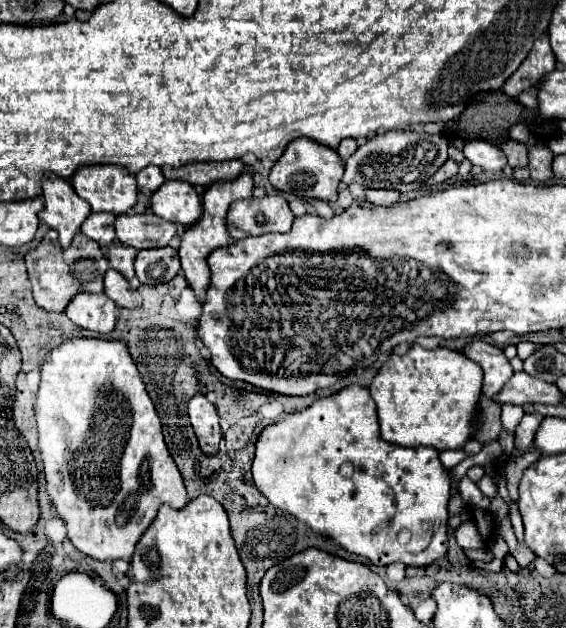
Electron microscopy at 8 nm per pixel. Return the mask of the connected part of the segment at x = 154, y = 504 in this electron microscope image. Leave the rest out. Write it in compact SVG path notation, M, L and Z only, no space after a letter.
M70 339L64 345L56 347L48 357L46 363L42 365L42 381L40 381L40 391L38 391L38 399L36 399L36 421L38 421L38 445L42 451L42 459L44 459L44 473L46 473L46 491L50 493L52 503L56 505L58 515L66 521L66 529L68 529L68 539L72 541L72 545L82 551L84 555L98 559L98 561L116 561L116 559L124 559L130 561L136 543L140 541L140 537L144 535L144 531L152 525L152 521L158 515L158 509L162 503L172 505L174 509L182 509L190 503L188 495L186 495L186 487L182 481L182 475L172 459L172 455L168 453L168 447L164 443L164 435L162 435L162 425L158 419L158 413L148 397L148 391L144 389L144 383L140 381L140 373L126 349L126 345L122 341L106 341L106 339Z

